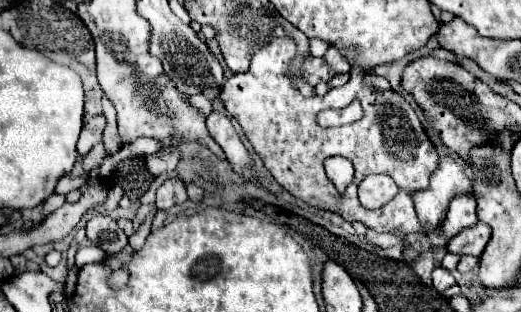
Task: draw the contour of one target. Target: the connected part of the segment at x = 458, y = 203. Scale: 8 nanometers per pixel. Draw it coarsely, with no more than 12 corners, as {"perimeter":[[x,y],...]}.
{"perimeter":[[475,198],[451,200],[441,234],[449,240],[477,224]]}

